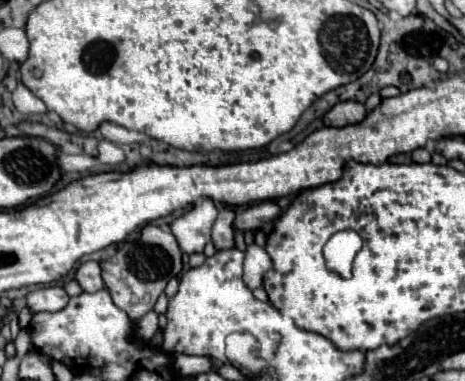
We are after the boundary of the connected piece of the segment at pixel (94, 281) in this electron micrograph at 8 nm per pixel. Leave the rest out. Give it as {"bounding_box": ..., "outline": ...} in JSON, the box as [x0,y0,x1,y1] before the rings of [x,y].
{"bounding_box":[76,262,104,292],"outline":[[[82,262],[76,270],[76,282],[82,286],[84,292],[98,292],[104,288],[102,276],[100,276],[100,264],[98,262]]]}

